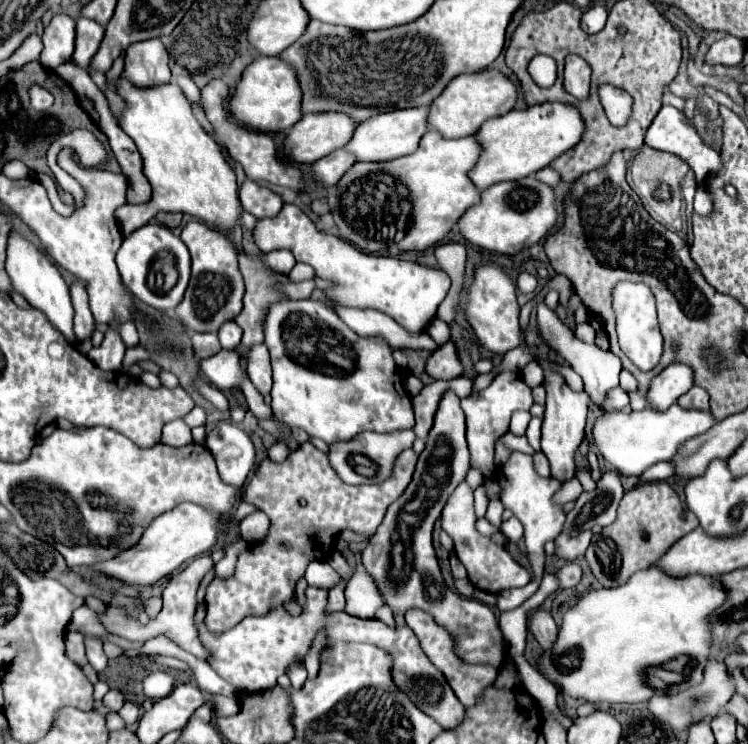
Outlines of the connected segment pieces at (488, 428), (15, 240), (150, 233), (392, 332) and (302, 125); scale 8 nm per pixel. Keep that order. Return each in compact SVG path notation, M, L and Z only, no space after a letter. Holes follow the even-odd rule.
M502 372L498 374L488 388L484 388L478 394L470 394L462 400L462 410L466 414L466 440L470 450L470 468L482 470L486 476L494 472L494 442L500 438L510 424L510 416L516 410L530 410L532 406L532 394L530 386L524 384L522 376L518 372Z
M12 232L8 236L8 256L6 256L6 272L12 280L12 286L18 294L22 294L26 298L26 302L44 312L48 322L70 342L74 344L74 330L72 330L72 318L74 318L74 308L72 308L72 300L70 300L70 290L68 284L64 282L64 278L60 276L58 268L50 262L50 258L38 250L34 244L30 244L28 240L24 240L22 236L18 236L16 232Z
M144 224L142 228L138 228L130 236L126 236L122 246L120 246L120 250L118 250L118 254L116 254L116 264L118 264L118 272L120 272L126 288L138 300L142 300L144 304L166 312L166 310L174 310L182 302L184 290L188 286L188 278L190 278L190 254L188 254L186 244L178 236L174 236L166 226L162 226L162 224ZM160 250L168 250L168 252L172 252L176 256L176 268L178 268L178 274L180 274L176 286L170 292L166 292L166 294L154 294L148 288L148 268L150 268L150 262L154 260L154 256Z
M340 306L338 316L344 320L344 324L354 330L362 338L384 338L390 348L410 348L410 350L438 350L440 346L426 334L410 334L404 328L400 328L398 322L394 322L390 316L386 316L380 310L358 310L358 308L344 308Z
M304 114L292 128L290 134L284 138L284 156L286 160L292 160L294 164L312 164L320 160L322 156L328 156L330 152L342 148L346 140L350 140L352 132L356 128L356 122L342 114Z

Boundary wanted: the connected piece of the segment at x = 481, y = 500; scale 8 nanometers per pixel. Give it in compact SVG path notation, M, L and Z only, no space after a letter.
M480 486L476 492L474 492L474 508L476 508L476 516L482 518L486 514L486 506L488 506L488 496L484 492L484 486Z

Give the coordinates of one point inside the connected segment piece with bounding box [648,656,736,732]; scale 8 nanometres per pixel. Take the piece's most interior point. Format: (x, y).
(704, 702)

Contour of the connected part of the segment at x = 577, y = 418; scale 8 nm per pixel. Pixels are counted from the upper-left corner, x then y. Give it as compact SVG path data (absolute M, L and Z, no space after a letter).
M544 372L544 388L546 388L546 412L542 422L542 452L550 462L552 478L564 482L574 478L576 470L576 450L582 444L586 432L586 414L590 396L588 392L574 392L566 380L556 372Z

